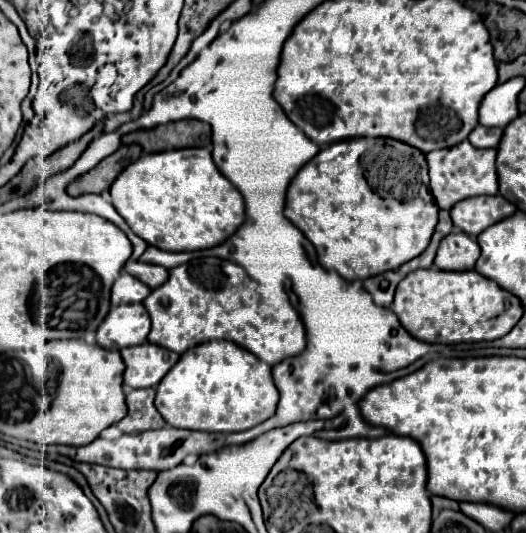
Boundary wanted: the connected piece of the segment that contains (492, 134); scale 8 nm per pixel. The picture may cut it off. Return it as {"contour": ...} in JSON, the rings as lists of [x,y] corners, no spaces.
{"contour":[[[477,126],[471,134],[469,134],[469,142],[475,146],[475,148],[495,148],[499,144],[503,136],[503,130],[501,128],[485,128],[485,126]]]}

